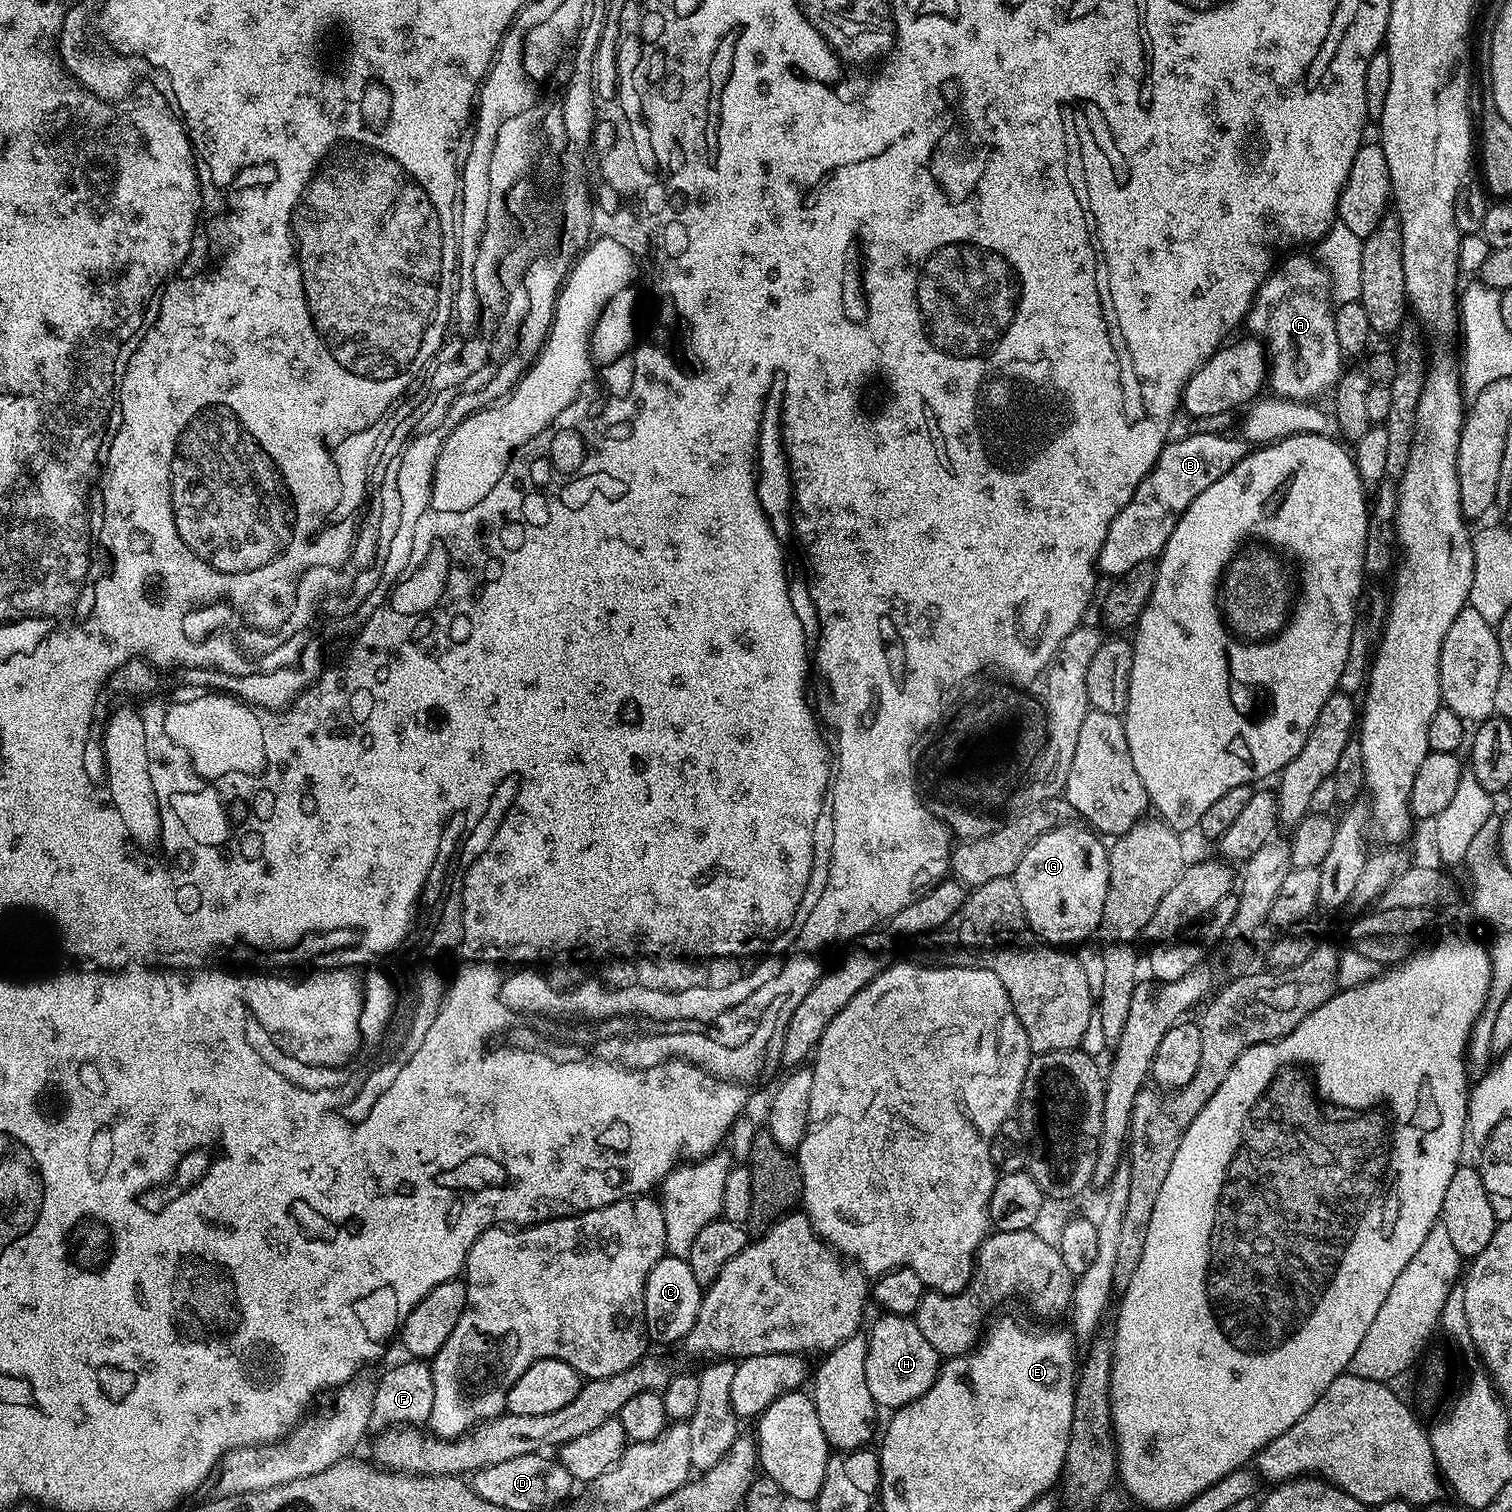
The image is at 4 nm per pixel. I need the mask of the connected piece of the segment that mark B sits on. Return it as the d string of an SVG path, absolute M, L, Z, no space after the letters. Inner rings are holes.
M1196 430L1193 436L1184 436L1181 440L1173 439L1164 445L1156 464L1142 478L1138 490L1122 506L1122 510L1110 522L1110 530L1106 530L1106 542L1102 542L1102 550L1096 559L1097 569L1108 578L1125 576L1134 566L1155 561L1163 552L1174 526L1178 526L1178 518L1222 474L1230 471L1243 456L1250 451L1250 444L1243 438L1235 438L1231 434Z

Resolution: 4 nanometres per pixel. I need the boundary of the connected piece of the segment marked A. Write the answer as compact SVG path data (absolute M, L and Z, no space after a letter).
M1285 255L1269 271L1252 300L1252 307L1246 317L1246 328L1253 337L1262 341L1268 361L1267 387L1272 387L1271 395L1282 400L1315 401L1315 396L1324 396L1333 391L1342 379L1346 353L1338 346L1338 330L1334 330L1336 314L1332 278L1329 269L1319 259L1308 256Z

